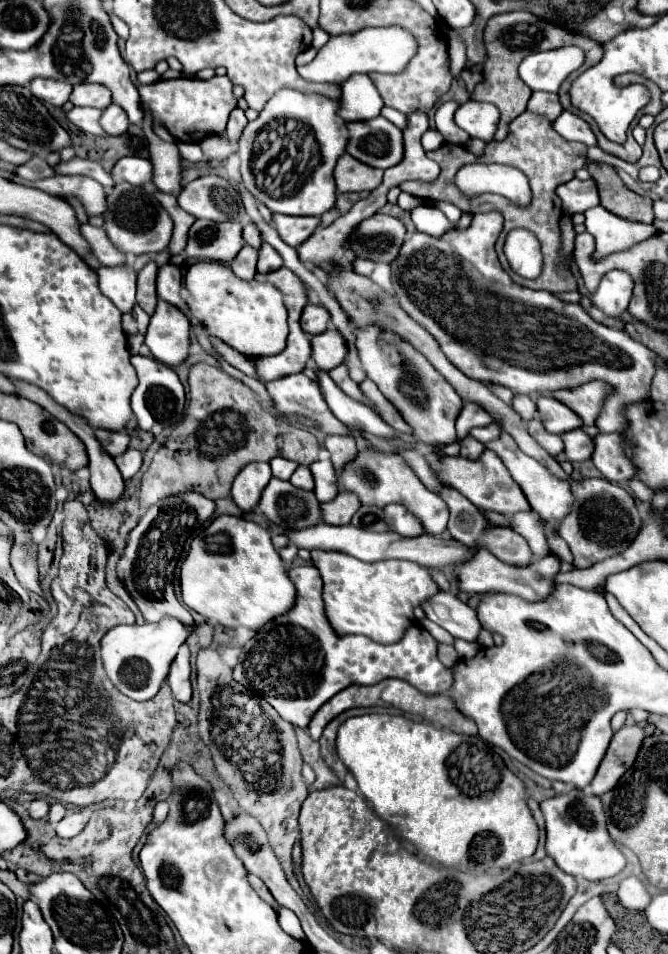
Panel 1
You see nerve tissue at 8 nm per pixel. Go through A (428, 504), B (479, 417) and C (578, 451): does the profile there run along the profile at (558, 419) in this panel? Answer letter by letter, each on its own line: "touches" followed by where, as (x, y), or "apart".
A: apart
B: apart
C: touches (570, 429)

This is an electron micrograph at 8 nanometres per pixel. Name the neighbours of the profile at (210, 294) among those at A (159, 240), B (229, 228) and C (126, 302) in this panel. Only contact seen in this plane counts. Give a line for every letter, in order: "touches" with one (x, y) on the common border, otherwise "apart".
A: apart
B: touches (213, 261)
C: apart

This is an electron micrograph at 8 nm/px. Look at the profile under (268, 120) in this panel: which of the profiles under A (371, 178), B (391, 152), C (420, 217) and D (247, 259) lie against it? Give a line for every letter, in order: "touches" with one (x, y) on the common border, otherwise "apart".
A: touches (332, 171)
B: touches (347, 138)
C: apart
D: apart

